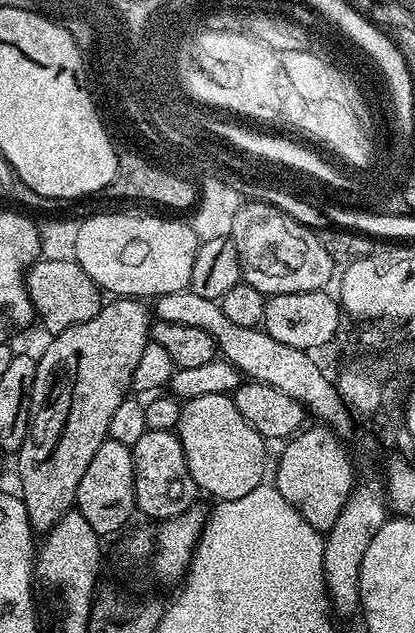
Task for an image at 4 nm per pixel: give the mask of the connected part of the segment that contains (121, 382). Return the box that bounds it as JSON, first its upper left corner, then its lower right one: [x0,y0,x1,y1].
[17,297,153,532]

